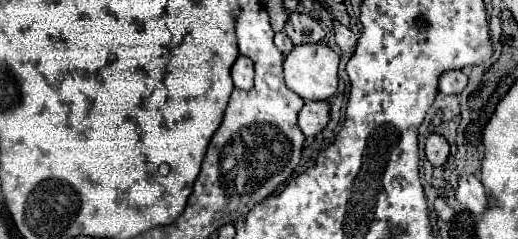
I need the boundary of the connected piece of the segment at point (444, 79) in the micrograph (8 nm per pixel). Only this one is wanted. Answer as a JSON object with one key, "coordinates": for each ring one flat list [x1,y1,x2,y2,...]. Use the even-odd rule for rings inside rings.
{"coordinates":[[445,71,441,77,439,77,439,91,441,93,461,93,467,85,467,75,463,71]]}

